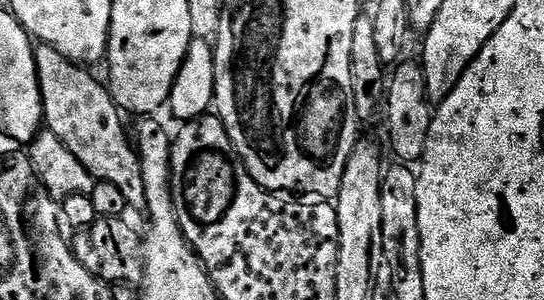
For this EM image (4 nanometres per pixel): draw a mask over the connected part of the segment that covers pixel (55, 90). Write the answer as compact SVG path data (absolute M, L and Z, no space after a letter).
M39 44L34 50L34 62L38 68L38 86L42 92L42 116L44 125L49 132L57 137L72 151L80 163L98 181L116 183L124 191L124 199L127 206L139 207L146 204L146 188L142 178L142 163L136 152L135 146L126 138L126 129L122 126L123 114L120 112L114 97L110 94L109 88L102 85L89 73L89 68L83 67L77 61L70 61L60 50L51 45Z

